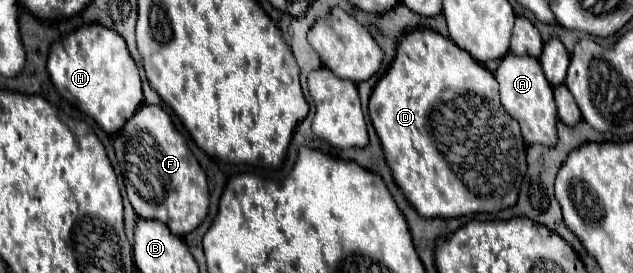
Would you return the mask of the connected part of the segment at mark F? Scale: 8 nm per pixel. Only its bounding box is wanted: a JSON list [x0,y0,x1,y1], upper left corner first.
[113,104,209,236]

